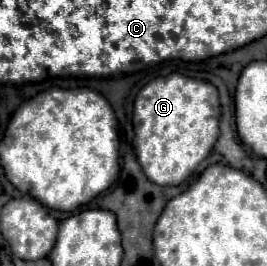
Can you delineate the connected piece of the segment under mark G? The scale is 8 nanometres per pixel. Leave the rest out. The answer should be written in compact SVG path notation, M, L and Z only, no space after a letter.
M179 73L147 83L133 111L137 161L155 185L179 185L213 151L219 137L219 95L209 81L191 79Z

